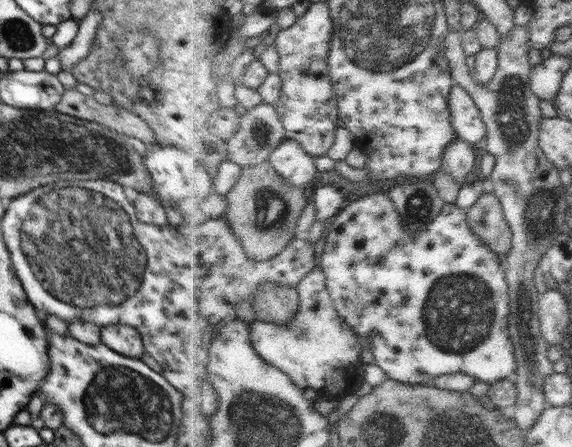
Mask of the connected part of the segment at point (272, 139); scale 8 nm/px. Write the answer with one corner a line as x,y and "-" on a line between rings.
263,103
242,115
240,131
229,141
230,158
244,168
262,164
287,136
277,106

